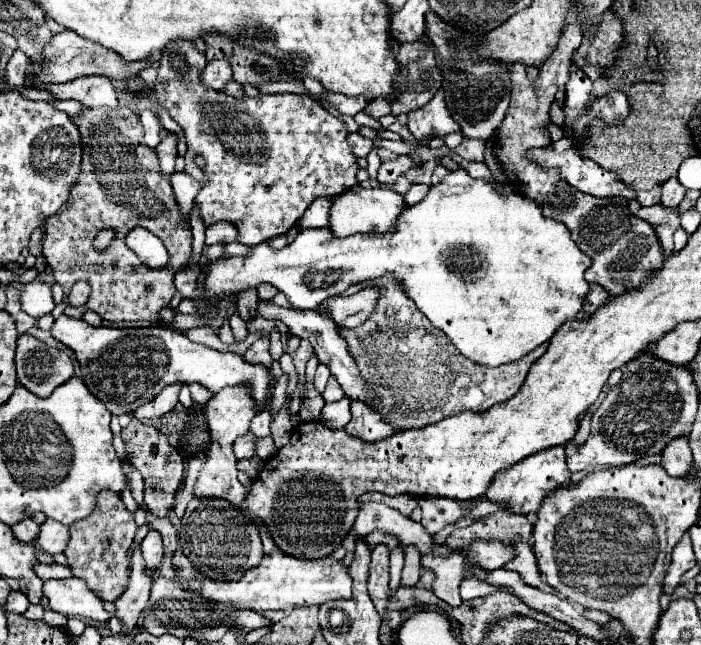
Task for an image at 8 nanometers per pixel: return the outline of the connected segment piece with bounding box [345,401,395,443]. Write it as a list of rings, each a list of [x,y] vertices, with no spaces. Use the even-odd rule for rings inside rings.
[[[351,401],[351,413],[353,417],[345,427],[349,435],[373,443],[395,433],[395,429],[389,423],[383,423],[383,419],[379,415],[373,415],[373,411],[369,411],[369,407],[365,407],[365,403],[361,401]]]

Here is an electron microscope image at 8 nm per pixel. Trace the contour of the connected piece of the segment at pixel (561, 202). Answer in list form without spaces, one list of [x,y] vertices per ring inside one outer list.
[[[573,9],[569,11],[569,27],[561,35],[561,43],[553,53],[553,59],[541,67],[537,81],[531,81],[521,63],[509,67],[511,71],[511,103],[501,127],[495,133],[493,153],[501,161],[501,167],[509,183],[521,191],[521,195],[533,199],[543,207],[543,215],[555,221],[561,221],[577,247],[591,257],[591,267],[585,271],[589,283],[601,285],[611,297],[619,297],[627,291],[641,287],[649,281],[651,275],[661,269],[663,255],[657,243],[657,235],[649,223],[637,219],[629,209],[625,199],[605,199],[587,195],[575,187],[569,187],[555,171],[543,171],[535,161],[527,157],[527,149],[551,145],[549,137],[549,109],[555,101],[557,86],[569,80],[570,67],[573,65],[573,53],[579,49],[583,35],[573,27]]]

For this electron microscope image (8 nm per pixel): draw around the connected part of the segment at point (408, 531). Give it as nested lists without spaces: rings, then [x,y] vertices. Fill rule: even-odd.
[[[365,503],[355,519],[353,531],[361,537],[369,535],[373,529],[381,529],[393,533],[401,545],[415,545],[421,553],[435,553],[435,555],[449,555],[449,547],[431,547],[431,535],[425,533],[421,523],[411,521],[409,517],[401,515],[399,511],[383,505],[383,503]]]

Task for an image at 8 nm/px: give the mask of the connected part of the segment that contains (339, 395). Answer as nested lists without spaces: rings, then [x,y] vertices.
[[[331,375],[329,385],[327,385],[327,389],[323,391],[323,401],[325,401],[325,403],[333,403],[333,401],[339,401],[339,399],[343,399],[343,397],[345,397],[345,393],[343,393],[341,385],[339,385],[337,379]]]

